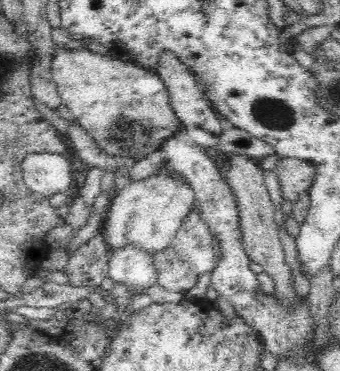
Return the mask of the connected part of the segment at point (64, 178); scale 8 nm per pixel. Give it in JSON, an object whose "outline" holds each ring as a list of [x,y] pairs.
{"outline":[[[28,153],[22,164],[25,185],[45,198],[64,193],[72,181],[71,165],[70,159],[63,154]]]}

